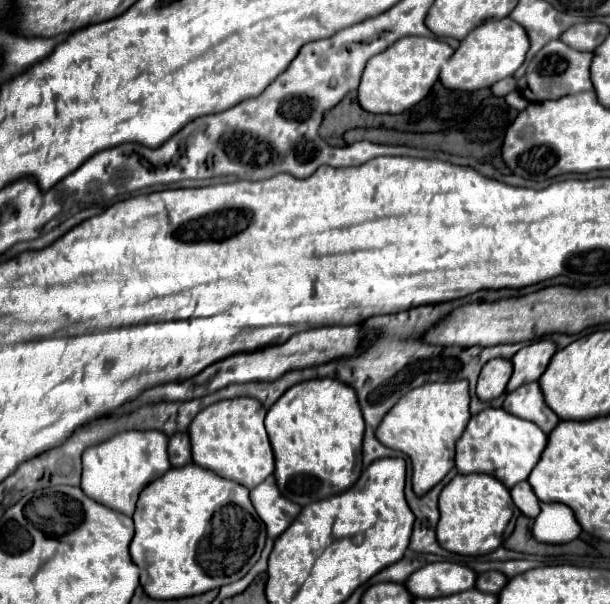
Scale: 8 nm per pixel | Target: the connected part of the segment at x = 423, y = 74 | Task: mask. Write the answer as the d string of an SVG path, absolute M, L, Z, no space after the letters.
M401 38L385 52L373 56L359 84L359 104L363 110L373 114L401 114L419 104L433 84L439 80L441 66L449 60L453 48L447 42L435 38Z

